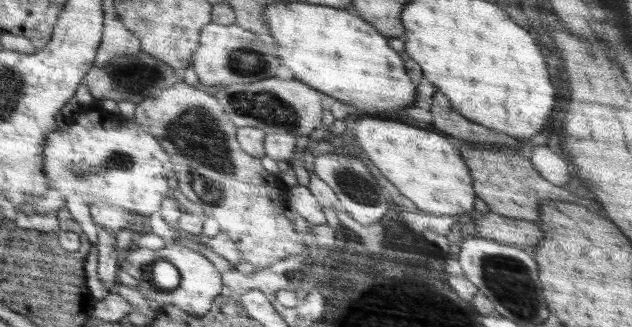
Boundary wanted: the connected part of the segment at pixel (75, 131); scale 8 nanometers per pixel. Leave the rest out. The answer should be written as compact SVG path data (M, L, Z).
M81 109L75 114L74 118L67 120L67 124L63 129L51 131L51 139L47 141L46 145L45 159L47 159L47 163L45 163L45 172L47 180L51 181L51 189L59 191L63 197L67 198L71 197L73 194L78 195L86 204L105 201L128 211L136 211L138 214L148 216L153 212L158 212L162 201L172 194L172 191L168 187L169 183L167 182L169 181L168 176L174 173L174 169L165 149L163 149L163 147L157 143L157 139L155 139L151 133L147 133L141 125L137 125L133 120L123 119L123 117L119 117L119 115L107 115L107 113L103 111Z

